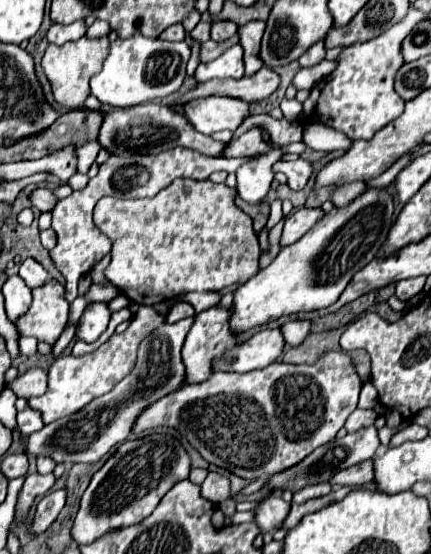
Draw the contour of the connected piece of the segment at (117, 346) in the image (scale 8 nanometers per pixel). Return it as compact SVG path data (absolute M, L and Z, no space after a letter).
M139 306L135 318L131 318L129 328L121 334L113 334L95 352L83 354L83 356L73 356L73 354L65 356L63 354L63 356L55 358L51 368L49 368L49 388L47 388L47 392L43 396L31 398L29 406L43 414L45 424L79 412L93 398L103 396L105 392L109 392L115 386L115 382L121 382L127 374L131 374L131 370L135 368L135 362L137 362L137 350L139 350L141 340L147 338L155 328L159 328L165 322L167 322L165 316L159 314L153 306Z

